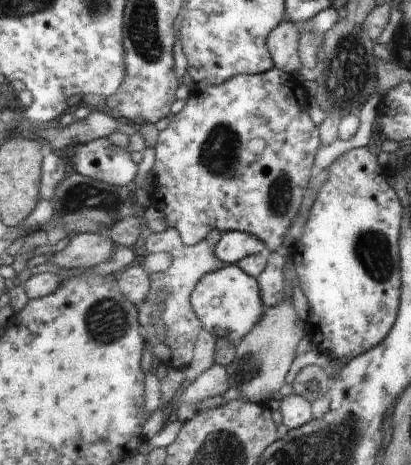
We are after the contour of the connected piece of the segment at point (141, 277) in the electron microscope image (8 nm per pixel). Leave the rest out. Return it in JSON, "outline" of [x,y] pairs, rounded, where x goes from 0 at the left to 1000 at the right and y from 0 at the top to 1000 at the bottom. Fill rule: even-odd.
{"outline":[[[321,568],[285,587],[292,628],[336,662],[355,645],[363,626],[363,589],[336,568]]]}

